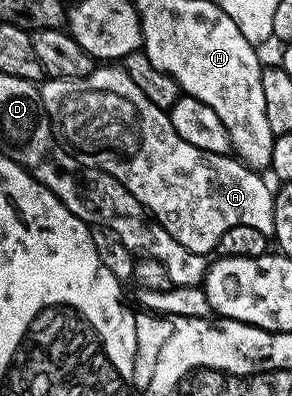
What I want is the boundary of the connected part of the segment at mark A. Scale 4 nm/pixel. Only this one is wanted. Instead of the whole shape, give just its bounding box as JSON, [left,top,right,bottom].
[40,65,275,256]

